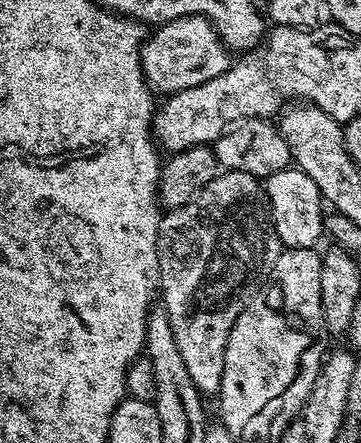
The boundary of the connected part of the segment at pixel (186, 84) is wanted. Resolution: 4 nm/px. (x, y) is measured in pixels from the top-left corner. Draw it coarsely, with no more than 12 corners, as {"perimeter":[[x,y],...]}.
{"perimeter":[[180,16],[140,47],[148,87],[168,96],[231,65],[211,21]]}

